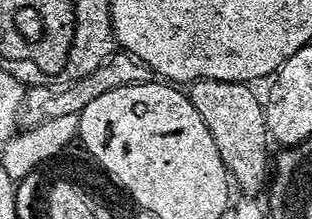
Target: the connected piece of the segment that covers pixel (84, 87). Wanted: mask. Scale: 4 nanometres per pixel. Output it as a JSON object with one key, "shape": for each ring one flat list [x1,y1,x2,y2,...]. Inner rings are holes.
{"shape":[[115,50,109,55,104,64,99,65,91,74,79,78,70,84,54,86,51,84,35,84,25,89,25,98,21,103,19,124,22,129,34,128,35,126,63,118,64,116,80,117,83,106,99,98,99,94,107,94,107,90,115,90,119,86,135,86,136,84,152,84,155,77,151,66,147,66,139,58,135,58,124,50]]}

